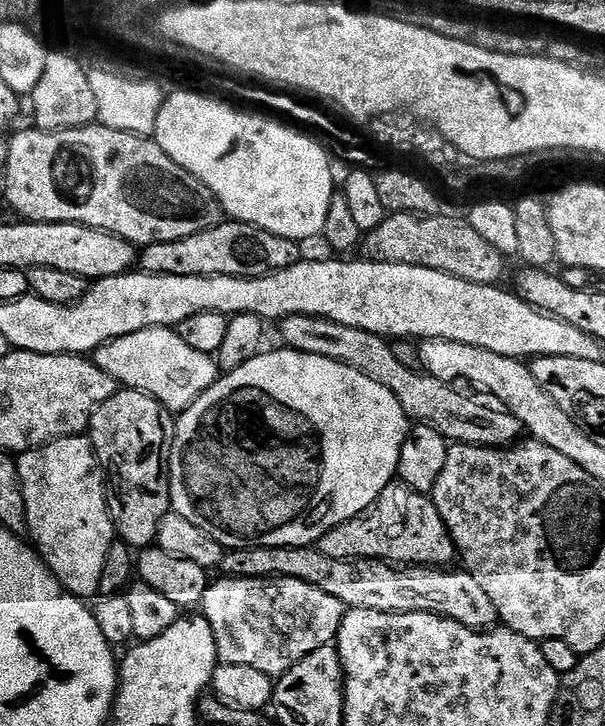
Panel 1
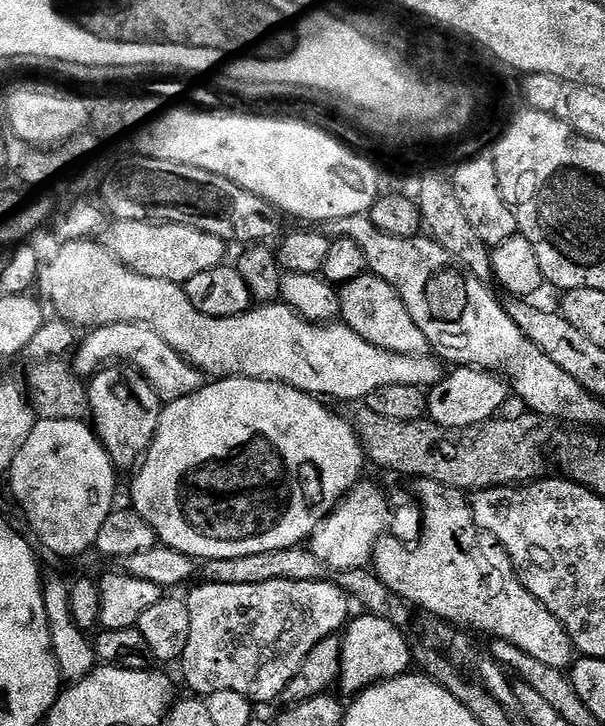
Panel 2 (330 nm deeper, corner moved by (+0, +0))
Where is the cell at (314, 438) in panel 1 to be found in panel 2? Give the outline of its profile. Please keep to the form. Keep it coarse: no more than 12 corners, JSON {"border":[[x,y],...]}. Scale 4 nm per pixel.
{"border":[[249,376],[167,401],[131,507],[200,562],[303,545],[353,421]]}

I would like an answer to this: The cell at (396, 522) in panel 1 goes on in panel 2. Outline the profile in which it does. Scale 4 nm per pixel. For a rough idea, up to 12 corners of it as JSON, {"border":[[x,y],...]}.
{"border":[[420,480],[420,539],[379,537],[409,605],[571,669],[562,622],[522,586],[469,497]]}

